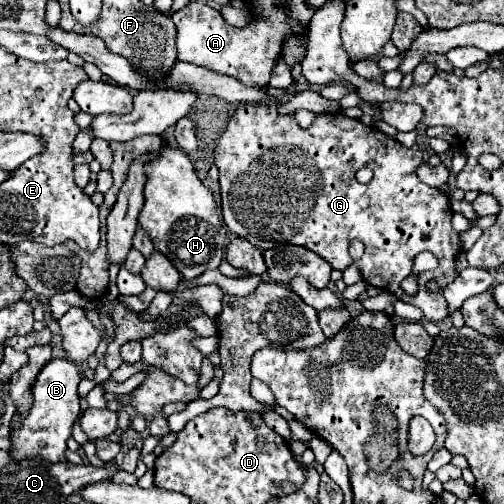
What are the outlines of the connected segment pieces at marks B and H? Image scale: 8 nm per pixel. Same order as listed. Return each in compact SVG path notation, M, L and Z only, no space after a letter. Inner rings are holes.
M52 359L38 375L32 393L34 393L34 405L26 419L20 419L14 415L12 423L12 451L10 457L14 461L26 459L26 457L42 457L48 463L60 463L66 461L66 439L72 435L72 425L80 415L80 397L78 397L78 383L80 367L70 359Z
M164 147L162 155L158 159L150 161L144 167L144 171L148 177L146 187L144 187L146 201L144 201L144 207L140 211L138 221L148 231L150 239L154 243L154 249L164 253L172 261L172 265L180 271L180 275L184 279L196 279L206 269L216 269L222 261L222 253L224 253L224 247L228 241L228 233L226 233L226 225L222 223L222 219L218 215L212 191L208 187L204 187L204 183L198 179L190 157L182 149Z

